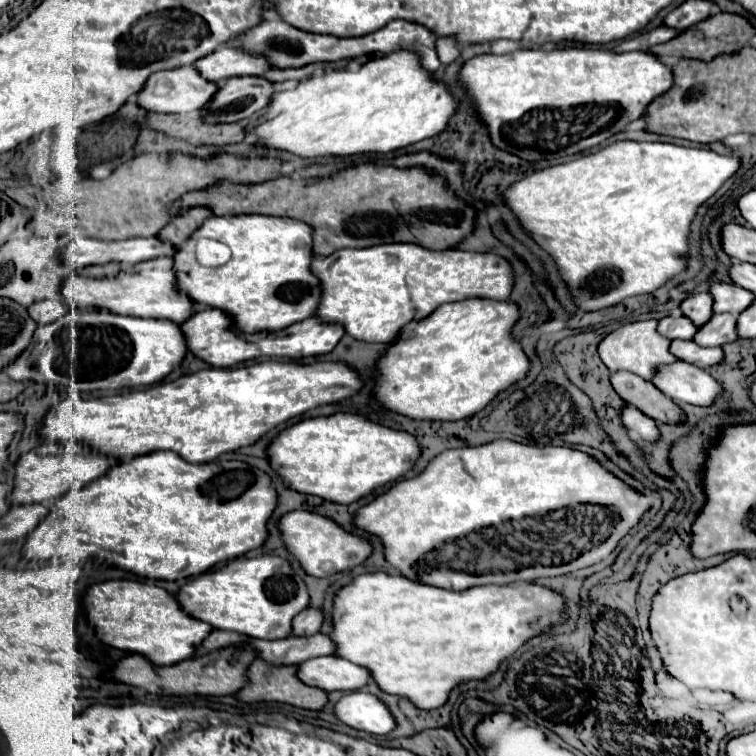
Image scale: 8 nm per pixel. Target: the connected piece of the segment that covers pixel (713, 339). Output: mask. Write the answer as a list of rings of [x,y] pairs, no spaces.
[[[725,313],[711,315],[711,319],[693,335],[693,341],[701,347],[721,347],[721,343],[731,343],[735,339],[735,317]]]

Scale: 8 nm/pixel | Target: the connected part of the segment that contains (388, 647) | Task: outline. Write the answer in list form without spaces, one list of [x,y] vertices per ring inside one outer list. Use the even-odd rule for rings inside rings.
[[[365,573],[365,575],[357,575],[351,583],[347,583],[345,587],[341,587],[335,597],[333,597],[333,629],[329,633],[329,639],[335,643],[335,657],[347,659],[355,665],[365,667],[373,681],[377,683],[377,687],[389,695],[397,695],[397,697],[405,697],[407,701],[411,701],[417,709],[437,709],[447,701],[449,691],[465,681],[465,679],[485,679],[487,675],[491,675],[499,663],[507,657],[511,657],[525,641],[529,641],[533,635],[541,633],[543,629],[547,629],[547,625],[559,623],[563,615],[559,615],[559,611],[563,609],[563,597],[547,587],[541,585],[531,585],[531,583],[515,583],[515,585],[483,585],[483,587],[471,587],[467,591],[443,591],[437,587],[427,587],[421,583],[411,583],[409,579],[403,577],[391,577],[387,573]]]

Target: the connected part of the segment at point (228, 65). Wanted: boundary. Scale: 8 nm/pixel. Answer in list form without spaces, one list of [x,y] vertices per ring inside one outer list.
[[[219,47],[211,55],[199,59],[193,63],[199,75],[211,83],[219,83],[229,77],[263,77],[269,83],[281,83],[287,79],[305,79],[307,77],[307,67],[297,69],[297,71],[279,71],[271,69],[271,65],[263,57],[247,55],[245,51],[233,49],[233,47]]]

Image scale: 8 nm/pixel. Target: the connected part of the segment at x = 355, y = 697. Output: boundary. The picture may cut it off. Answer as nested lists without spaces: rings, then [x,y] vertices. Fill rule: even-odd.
[[[357,691],[345,693],[333,705],[333,715],[339,723],[371,735],[387,735],[395,727],[393,715],[377,697]]]

